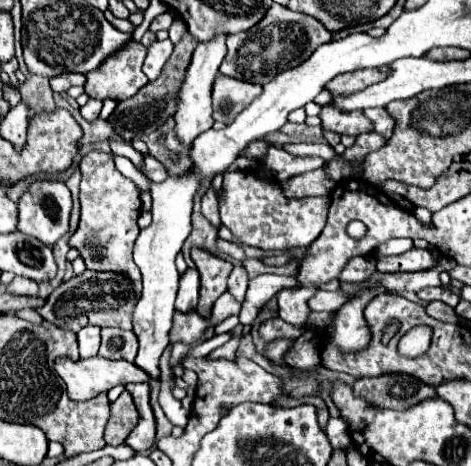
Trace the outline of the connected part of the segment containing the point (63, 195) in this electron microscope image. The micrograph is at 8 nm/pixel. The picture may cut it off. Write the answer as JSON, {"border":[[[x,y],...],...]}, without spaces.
{"border":[[[34,181],[18,199],[18,229],[26,235],[40,239],[46,245],[54,245],[66,231],[72,211],[70,191],[60,181]]]}

